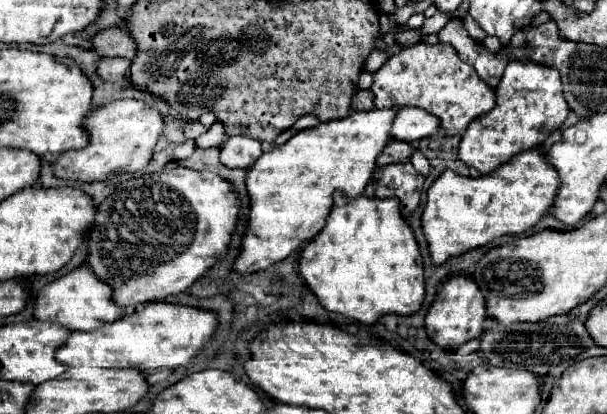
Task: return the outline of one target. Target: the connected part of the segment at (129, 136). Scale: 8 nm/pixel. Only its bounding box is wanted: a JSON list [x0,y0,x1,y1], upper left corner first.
[53,100,165,182]

